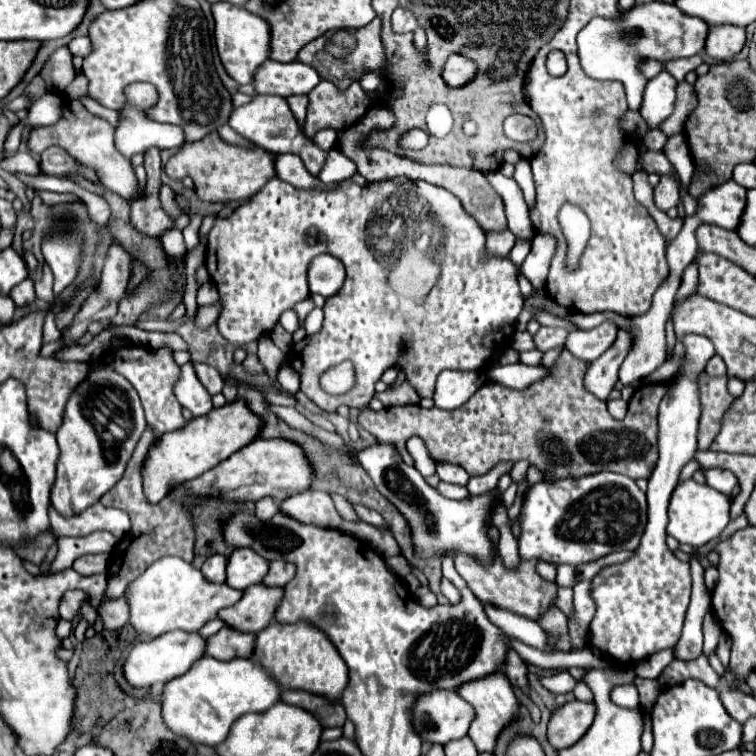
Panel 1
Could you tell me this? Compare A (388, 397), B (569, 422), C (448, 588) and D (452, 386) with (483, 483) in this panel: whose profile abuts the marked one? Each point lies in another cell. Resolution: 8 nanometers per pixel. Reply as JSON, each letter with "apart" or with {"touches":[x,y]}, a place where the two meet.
{"A":"apart","B":{"touches":[492,467]},"C":"apart","D":"apart"}

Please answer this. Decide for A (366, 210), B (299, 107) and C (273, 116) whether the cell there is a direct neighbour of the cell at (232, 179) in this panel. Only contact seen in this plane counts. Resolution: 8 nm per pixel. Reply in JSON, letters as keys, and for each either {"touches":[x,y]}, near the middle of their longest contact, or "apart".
{"A":{"touches":[258,189]},"B":"apart","C":{"touches":[265,149]}}

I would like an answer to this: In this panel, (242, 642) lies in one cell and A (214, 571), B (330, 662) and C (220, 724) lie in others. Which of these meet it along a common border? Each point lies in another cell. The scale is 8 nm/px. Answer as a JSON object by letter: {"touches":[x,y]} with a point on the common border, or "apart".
{"A":"apart","B":{"touches":[254,645]},"C":{"touches":[226,660]}}

